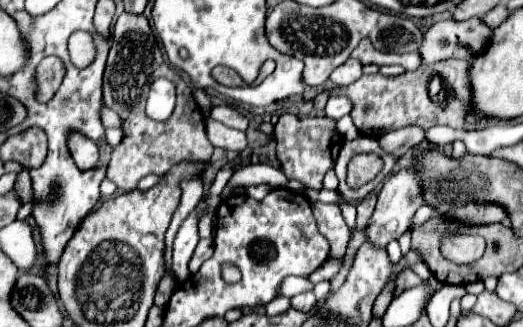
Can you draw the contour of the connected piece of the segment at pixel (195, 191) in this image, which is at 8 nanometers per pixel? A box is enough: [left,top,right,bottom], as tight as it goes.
[164,177,202,285]

